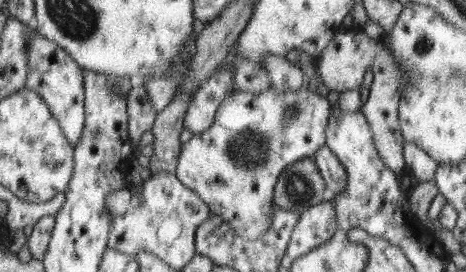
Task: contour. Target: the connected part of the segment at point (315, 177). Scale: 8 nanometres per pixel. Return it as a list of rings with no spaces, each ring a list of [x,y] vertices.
[[[305,158],[286,168],[274,189],[274,203],[300,215],[325,197],[325,183],[313,158]]]

